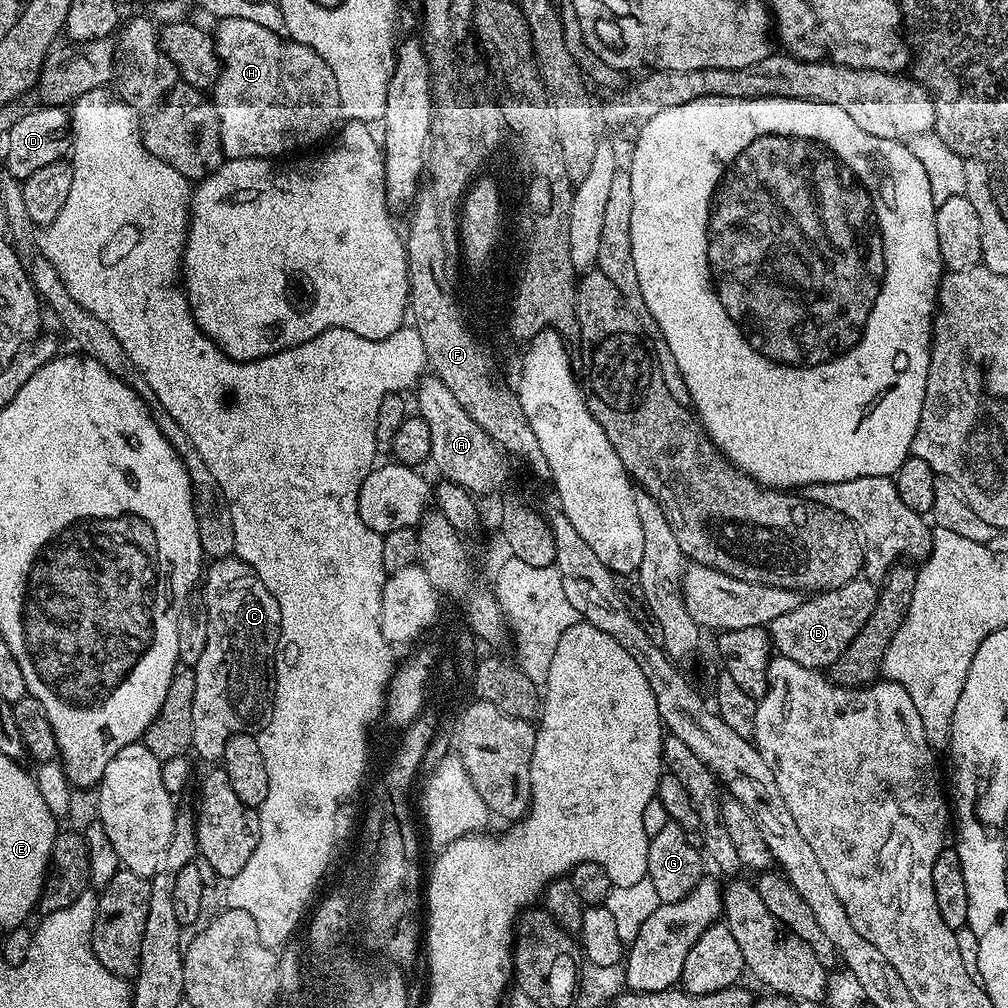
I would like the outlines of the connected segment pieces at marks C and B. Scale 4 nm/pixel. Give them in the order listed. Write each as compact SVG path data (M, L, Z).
M235 555L225 556L222 560L212 560L203 573L202 588L203 584L204 616L208 621L202 624L202 630L206 634L206 646L203 646L202 656L195 665L197 682L193 696L191 747L202 759L220 762L223 761L226 742L230 737L263 725L272 711L274 661L276 643L280 637L280 611L274 594L270 594L270 590L262 586L252 567Z
M859 576L829 592L809 595L794 610L790 610L790 614L781 614L779 618L774 618L772 624L767 625L773 649L779 655L790 658L790 662L798 662L798 666L817 670L831 669L832 663L839 658L840 652L846 650L846 646L855 638L858 630L862 630L866 618L870 618L874 600L870 592L868 596L868 588L870 588L870 582L863 576Z

